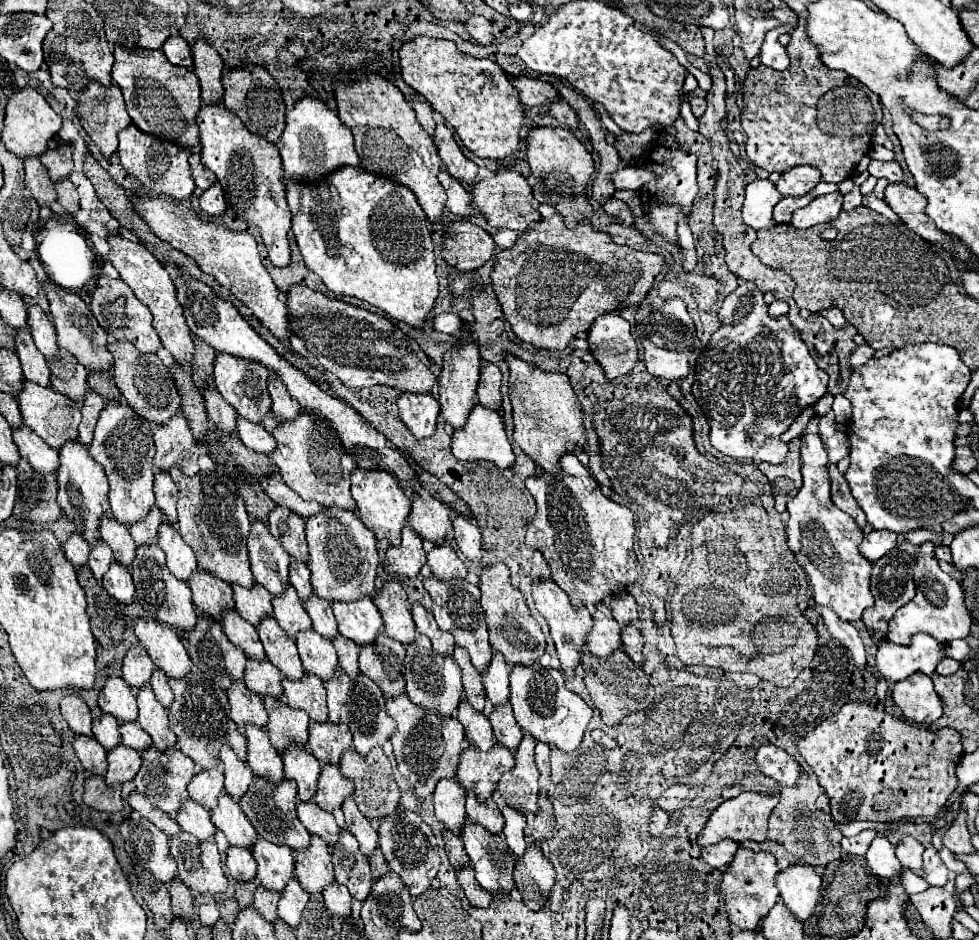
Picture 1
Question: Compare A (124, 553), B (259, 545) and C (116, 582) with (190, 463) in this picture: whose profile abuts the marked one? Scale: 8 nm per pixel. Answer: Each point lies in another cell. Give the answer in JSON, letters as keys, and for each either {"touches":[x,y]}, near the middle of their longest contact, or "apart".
{"A":"apart","B":"apart","C":"apart"}

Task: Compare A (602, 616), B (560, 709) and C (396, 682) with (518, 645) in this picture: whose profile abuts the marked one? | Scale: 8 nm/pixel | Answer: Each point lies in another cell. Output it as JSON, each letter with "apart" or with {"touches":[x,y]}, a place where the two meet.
{"A":"apart","B":{"touches":[525,664]},"C":"apart"}

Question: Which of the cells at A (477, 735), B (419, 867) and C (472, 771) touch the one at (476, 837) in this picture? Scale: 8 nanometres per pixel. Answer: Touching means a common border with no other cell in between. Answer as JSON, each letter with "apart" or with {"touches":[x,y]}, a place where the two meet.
{"A":"apart","B":"apart","C":"apart"}

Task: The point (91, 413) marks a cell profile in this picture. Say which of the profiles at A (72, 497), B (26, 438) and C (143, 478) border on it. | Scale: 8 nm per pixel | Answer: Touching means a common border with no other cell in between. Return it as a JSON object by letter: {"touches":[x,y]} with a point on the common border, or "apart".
{"A":{"touches":[82,443]},"B":"apart","C":{"touches":[95,424]}}

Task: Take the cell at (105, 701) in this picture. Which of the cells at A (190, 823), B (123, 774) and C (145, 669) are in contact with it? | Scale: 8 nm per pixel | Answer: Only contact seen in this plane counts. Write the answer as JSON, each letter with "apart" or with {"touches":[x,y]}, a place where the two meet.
{"A":"apart","B":"apart","C":{"touches":[128,684]}}

